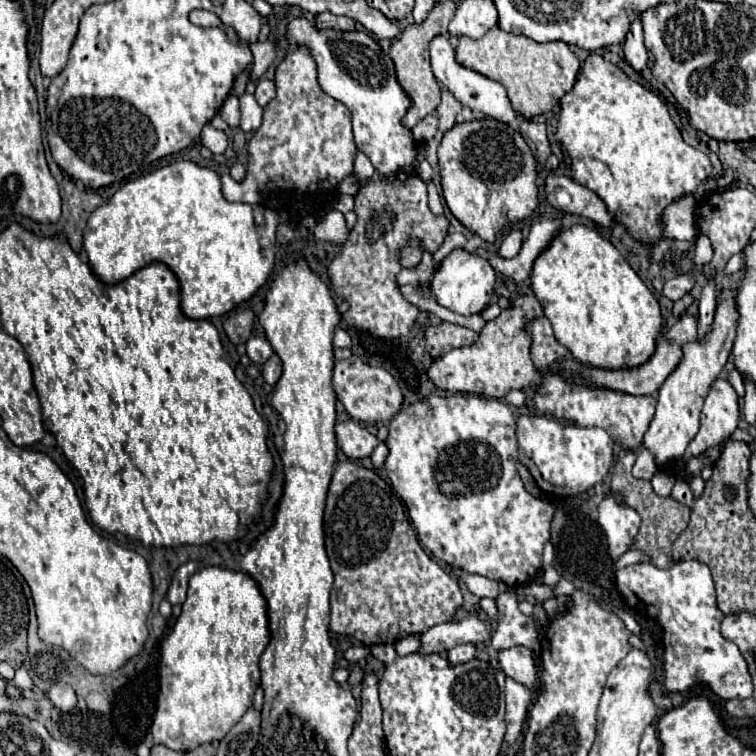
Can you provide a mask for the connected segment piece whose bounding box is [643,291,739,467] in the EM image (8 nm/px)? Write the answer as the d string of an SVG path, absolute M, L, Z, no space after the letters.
M721 291L713 329L707 335L707 341L705 343L693 341L693 343L683 345L683 357L677 369L667 377L667 381L657 393L655 417L643 437L643 447L655 455L655 461L661 467L667 467L669 461L677 461L677 457L685 453L689 441L697 435L699 415L701 415L701 407L707 397L707 391L711 383L719 377L721 369L725 367L729 351L733 347L735 327L737 327L737 317L739 317L735 309L735 295L737 295L735 291Z

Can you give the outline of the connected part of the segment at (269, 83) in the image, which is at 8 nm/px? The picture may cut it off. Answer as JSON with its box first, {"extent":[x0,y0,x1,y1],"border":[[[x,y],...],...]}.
{"extent":[255,79,275,107],"border":[[[263,79],[257,83],[257,91],[255,91],[255,99],[261,107],[265,107],[271,99],[275,97],[275,81],[273,79]]]}

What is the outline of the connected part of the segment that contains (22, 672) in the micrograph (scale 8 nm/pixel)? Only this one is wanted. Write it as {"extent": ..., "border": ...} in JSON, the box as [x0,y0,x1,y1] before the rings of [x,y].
{"extent":[13,667,33,689],"border":[[[19,667],[19,669],[15,671],[13,683],[15,683],[15,687],[19,687],[19,689],[31,689],[31,687],[33,687],[33,681],[31,681],[31,677],[29,677],[29,673],[27,673],[25,667]]]}

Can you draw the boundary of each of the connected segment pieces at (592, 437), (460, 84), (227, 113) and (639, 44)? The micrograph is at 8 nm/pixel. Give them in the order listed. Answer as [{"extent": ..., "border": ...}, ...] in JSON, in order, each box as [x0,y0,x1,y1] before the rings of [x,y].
[{"extent":[517,415,613,497],"border":[[[519,415],[517,419],[517,439],[519,439],[519,461],[531,471],[535,483],[541,491],[557,497],[581,495],[595,483],[601,483],[609,473],[613,463],[613,441],[599,429],[581,429],[573,423],[557,421],[545,415]]]},{"extent":[431,35,527,123],"border":[[[439,35],[439,37],[435,37],[431,41],[431,67],[433,67],[433,73],[435,73],[437,81],[441,85],[445,85],[453,93],[453,97],[457,97],[457,101],[461,101],[461,105],[467,105],[467,107],[471,107],[473,111],[477,111],[481,115],[487,115],[491,119],[499,119],[499,121],[505,121],[505,123],[509,123],[509,121],[513,121],[517,117],[527,119],[521,113],[517,113],[517,109],[513,109],[513,105],[511,105],[511,101],[507,97],[507,91],[505,91],[505,87],[501,83],[497,83],[493,79],[487,79],[485,75],[457,63],[455,49],[451,47],[449,39],[443,37],[443,35]]]},{"extent":[219,95,239,127],"border":[[[229,95],[229,99],[223,103],[223,109],[219,113],[231,127],[239,125],[239,99],[235,95]]]},{"extent":[625,17,649,71],"border":[[[637,17],[635,23],[631,25],[629,33],[627,33],[627,39],[625,39],[625,59],[629,61],[629,65],[635,69],[635,71],[643,71],[649,63],[649,55],[647,55],[647,49],[643,45],[643,27],[641,27],[641,19]]]}]

